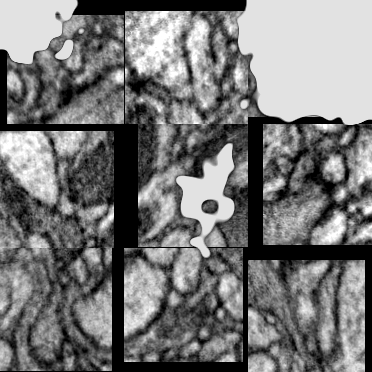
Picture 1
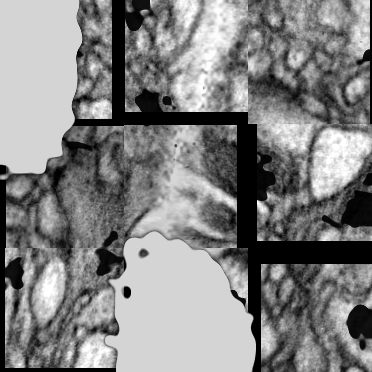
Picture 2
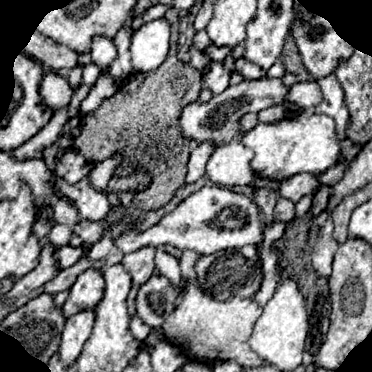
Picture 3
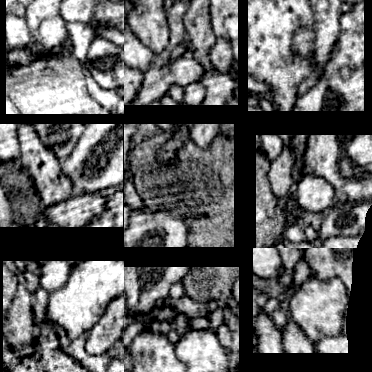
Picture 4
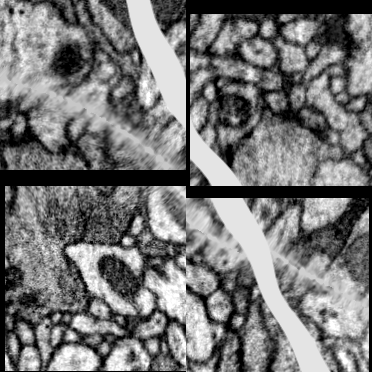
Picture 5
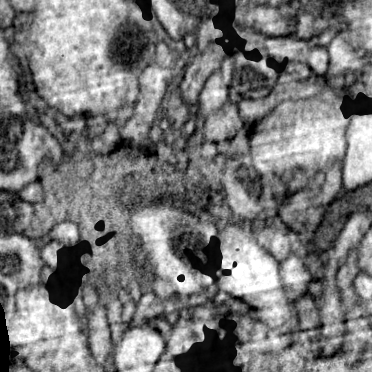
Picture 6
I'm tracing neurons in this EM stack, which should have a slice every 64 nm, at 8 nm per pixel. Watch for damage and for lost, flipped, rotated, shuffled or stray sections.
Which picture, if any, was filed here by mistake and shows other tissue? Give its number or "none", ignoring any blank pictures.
none

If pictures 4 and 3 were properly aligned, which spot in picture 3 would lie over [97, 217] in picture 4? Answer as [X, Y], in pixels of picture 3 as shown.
[255, 173]

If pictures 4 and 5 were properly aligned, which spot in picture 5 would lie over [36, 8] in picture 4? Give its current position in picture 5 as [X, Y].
[303, 59]

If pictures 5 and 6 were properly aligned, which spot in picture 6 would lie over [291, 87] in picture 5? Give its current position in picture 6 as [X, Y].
[311, 51]

